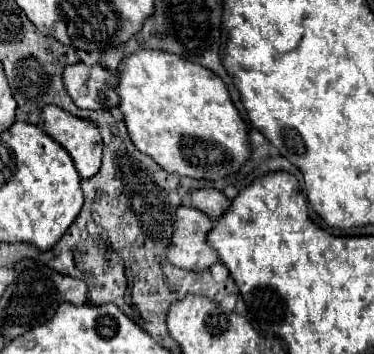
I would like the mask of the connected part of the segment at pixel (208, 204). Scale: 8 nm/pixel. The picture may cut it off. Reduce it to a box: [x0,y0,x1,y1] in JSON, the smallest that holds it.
[189,189,229,219]

